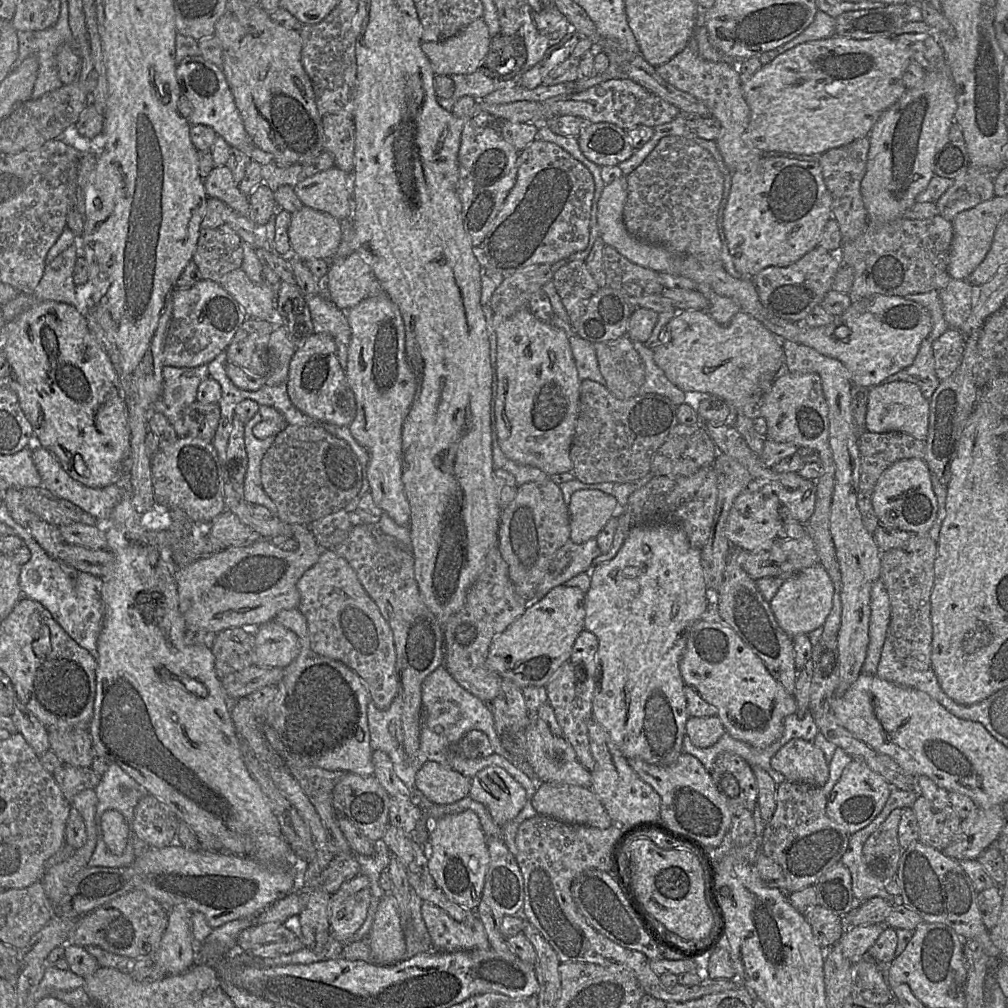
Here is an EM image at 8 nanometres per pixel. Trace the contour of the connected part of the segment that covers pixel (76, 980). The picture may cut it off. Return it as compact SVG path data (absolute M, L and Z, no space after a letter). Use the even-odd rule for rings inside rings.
M54 964L45 966L44 974L34 993L36 1002L53 993L53 991L63 990L72 991L84 986L84 978L73 973L70 969L61 970Z

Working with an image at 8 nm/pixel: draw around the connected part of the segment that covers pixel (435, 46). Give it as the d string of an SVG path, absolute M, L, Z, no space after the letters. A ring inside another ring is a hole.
M481 17L445 41L422 41L421 50L435 75L471 74L479 70L487 55L490 39L487 25Z

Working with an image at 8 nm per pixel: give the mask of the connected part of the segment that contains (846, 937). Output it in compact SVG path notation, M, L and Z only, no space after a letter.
M884 924L846 928L838 941L844 957L851 963L856 963L864 958L883 930Z

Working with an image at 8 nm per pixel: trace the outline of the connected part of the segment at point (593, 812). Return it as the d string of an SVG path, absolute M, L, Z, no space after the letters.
M543 782L532 799L539 815L563 823L608 829L613 821L589 787Z

